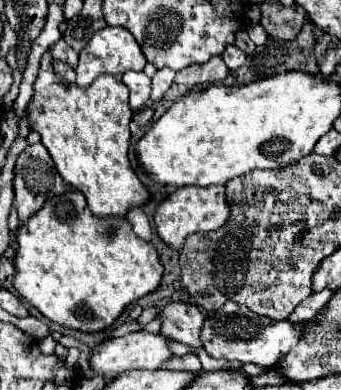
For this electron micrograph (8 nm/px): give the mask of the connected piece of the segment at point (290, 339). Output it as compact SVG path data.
M228 302L224 308L208 312L208 318L200 330L200 340L202 348L212 356L212 358L224 358L224 360L238 360L238 362L252 362L256 366L270 368L278 364L280 356L288 352L290 348L296 346L300 340L300 328L304 324L292 324L288 320L274 322L264 316L256 316L252 310L238 306L234 302Z

